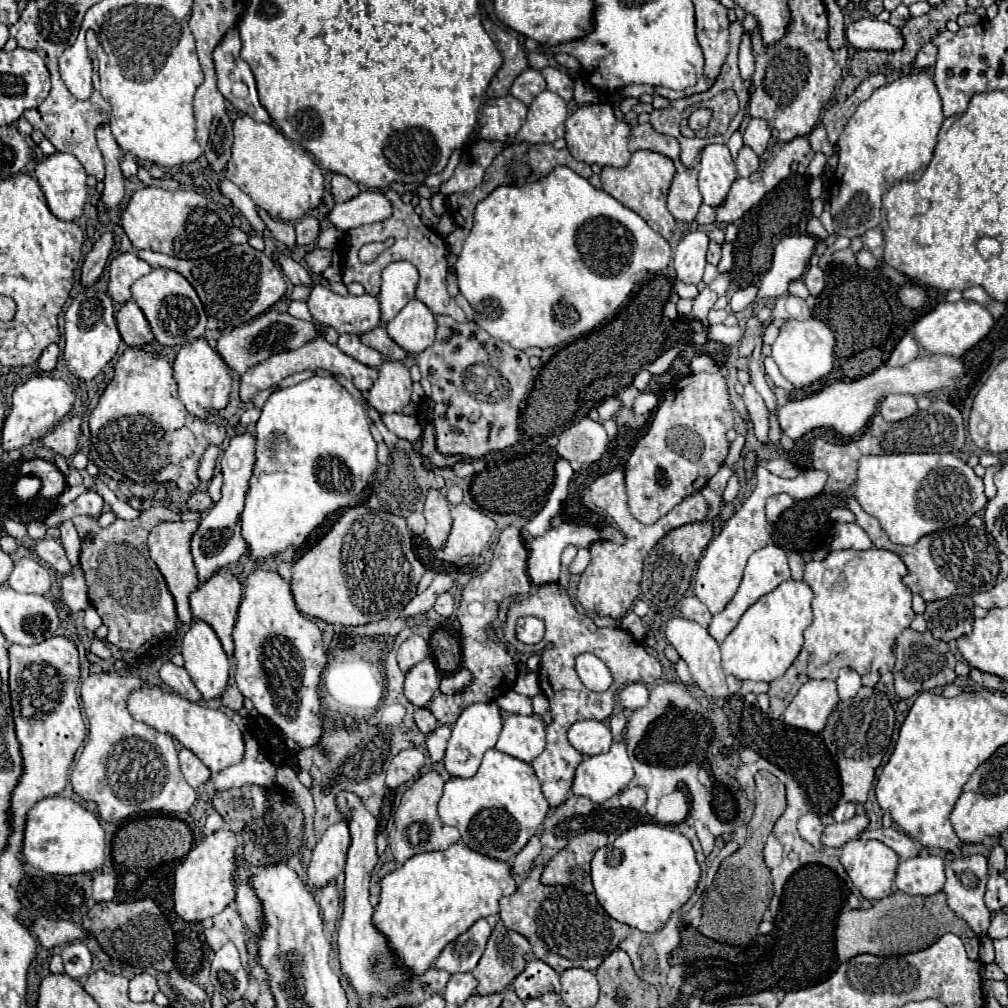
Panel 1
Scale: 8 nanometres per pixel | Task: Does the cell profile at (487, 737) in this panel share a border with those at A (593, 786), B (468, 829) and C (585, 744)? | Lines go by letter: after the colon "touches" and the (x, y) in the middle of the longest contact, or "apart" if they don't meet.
A: apart
B: touches (477, 769)
C: apart

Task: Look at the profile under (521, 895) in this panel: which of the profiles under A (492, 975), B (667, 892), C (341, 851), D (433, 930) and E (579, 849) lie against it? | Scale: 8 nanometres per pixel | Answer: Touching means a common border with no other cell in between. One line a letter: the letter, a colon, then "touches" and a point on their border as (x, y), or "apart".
A: touches (519, 934)
B: touches (607, 912)
C: apart
D: touches (504, 896)
E: touches (561, 884)

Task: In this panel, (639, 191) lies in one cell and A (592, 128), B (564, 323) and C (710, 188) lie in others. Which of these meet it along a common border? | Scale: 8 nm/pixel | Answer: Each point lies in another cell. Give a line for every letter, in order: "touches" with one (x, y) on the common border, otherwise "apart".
A: touches (618, 166)
B: touches (637, 214)
C: apart

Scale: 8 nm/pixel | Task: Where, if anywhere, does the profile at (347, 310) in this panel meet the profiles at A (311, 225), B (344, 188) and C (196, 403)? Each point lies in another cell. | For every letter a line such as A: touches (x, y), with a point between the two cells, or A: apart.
A: apart
B: apart
C: apart

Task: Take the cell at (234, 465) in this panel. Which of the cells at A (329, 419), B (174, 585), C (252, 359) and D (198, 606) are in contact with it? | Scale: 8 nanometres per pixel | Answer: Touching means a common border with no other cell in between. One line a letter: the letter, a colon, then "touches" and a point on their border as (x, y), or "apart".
A: touches (247, 492)
B: touches (191, 553)
C: apart
D: touches (212, 572)

